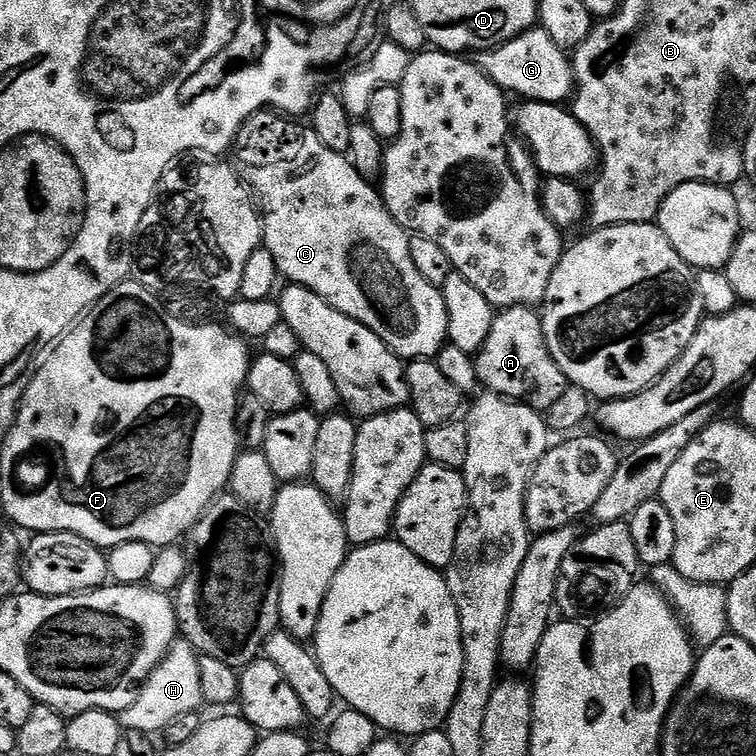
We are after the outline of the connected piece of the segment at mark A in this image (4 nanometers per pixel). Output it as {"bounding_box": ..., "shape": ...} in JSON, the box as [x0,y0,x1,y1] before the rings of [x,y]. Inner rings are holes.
{"bounding_box":[474,306,570,414],"shape":[[[528,306],[505,308],[496,312],[490,338],[486,338],[474,356],[476,378],[495,396],[519,400],[521,404],[529,404],[535,412],[546,414],[570,385],[546,346],[543,319],[532,312],[535,311]]]}

